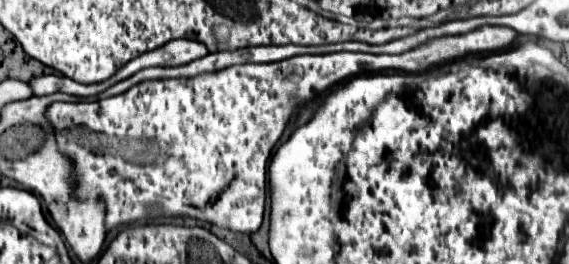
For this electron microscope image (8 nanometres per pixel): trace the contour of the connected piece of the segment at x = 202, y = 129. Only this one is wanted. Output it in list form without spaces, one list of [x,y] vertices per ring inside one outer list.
[[[483,26],[461,36],[437,38],[399,56],[337,52],[323,56],[295,56],[271,64],[229,66],[219,72],[199,74],[195,78],[145,80],[119,96],[97,102],[55,102],[47,108],[47,120],[55,128],[59,148],[73,162],[77,196],[83,200],[103,198],[107,202],[107,230],[115,228],[117,224],[131,224],[159,216],[189,216],[233,232],[253,234],[263,222],[267,160],[295,108],[309,104],[309,100],[313,100],[317,94],[323,94],[337,82],[343,82],[351,76],[381,70],[417,74],[467,54],[503,50],[511,46],[515,38],[517,32],[511,28]]]

